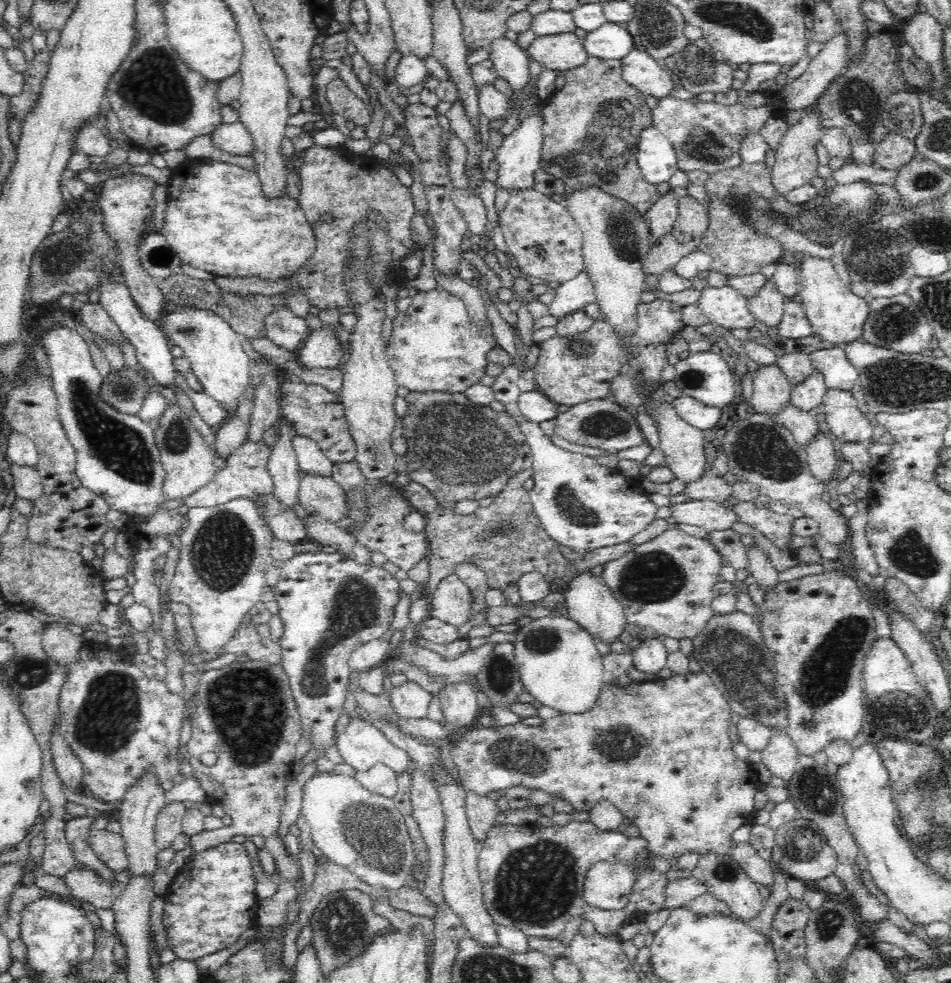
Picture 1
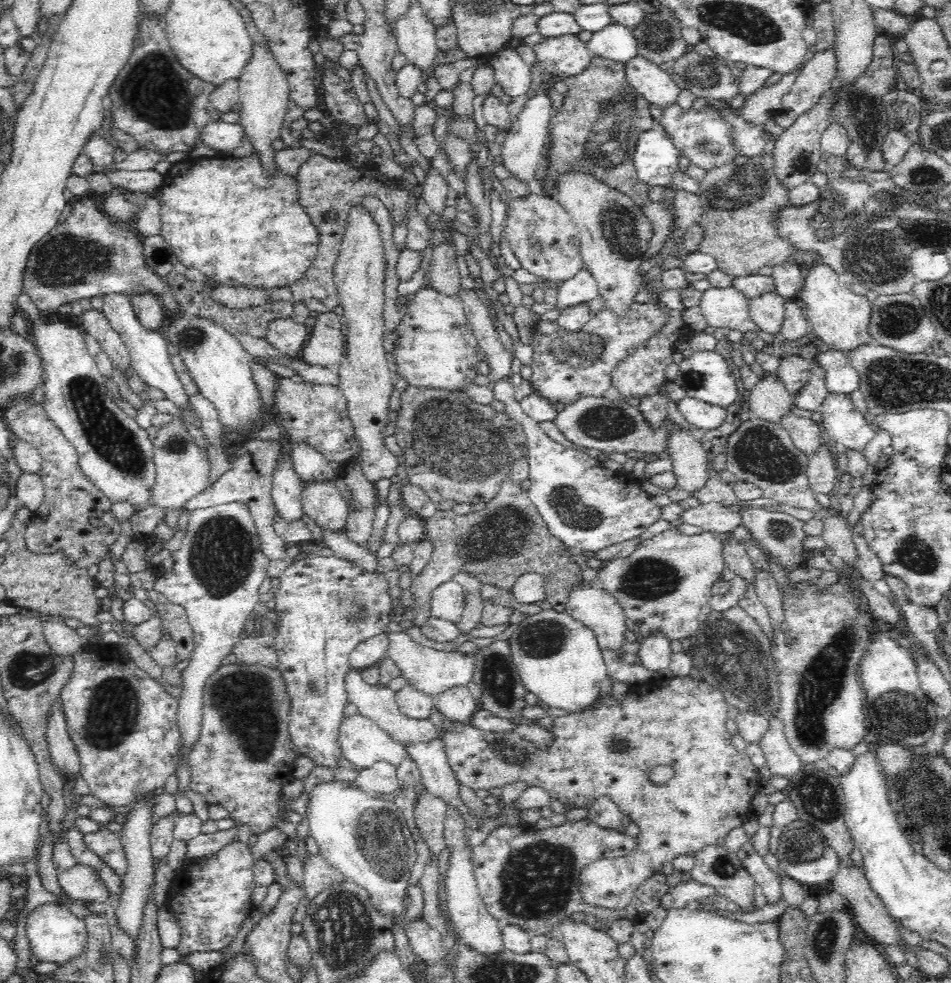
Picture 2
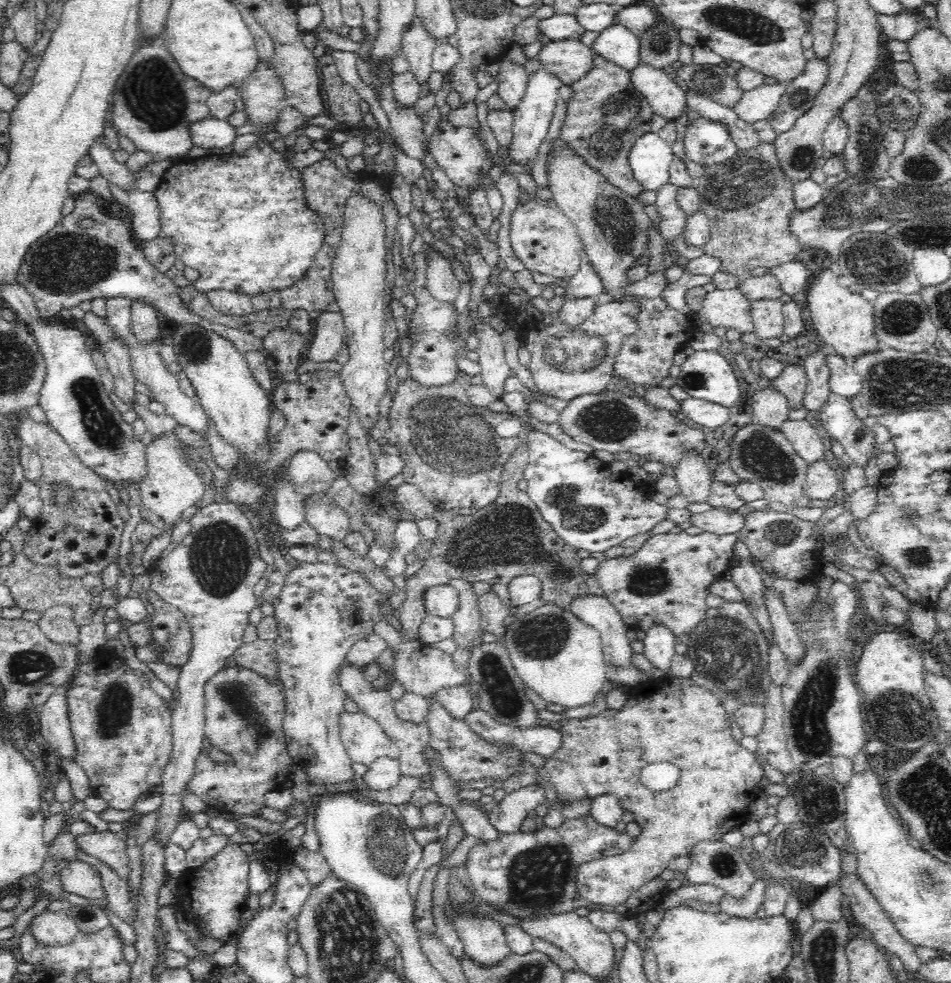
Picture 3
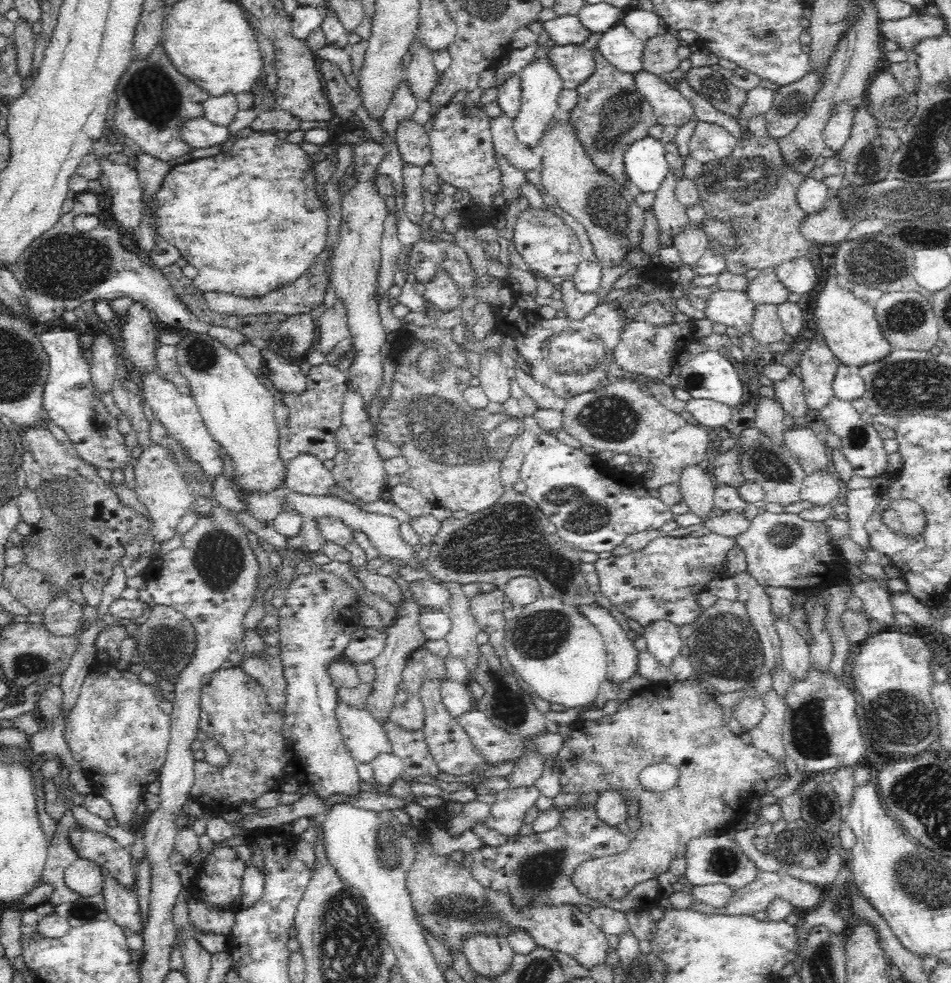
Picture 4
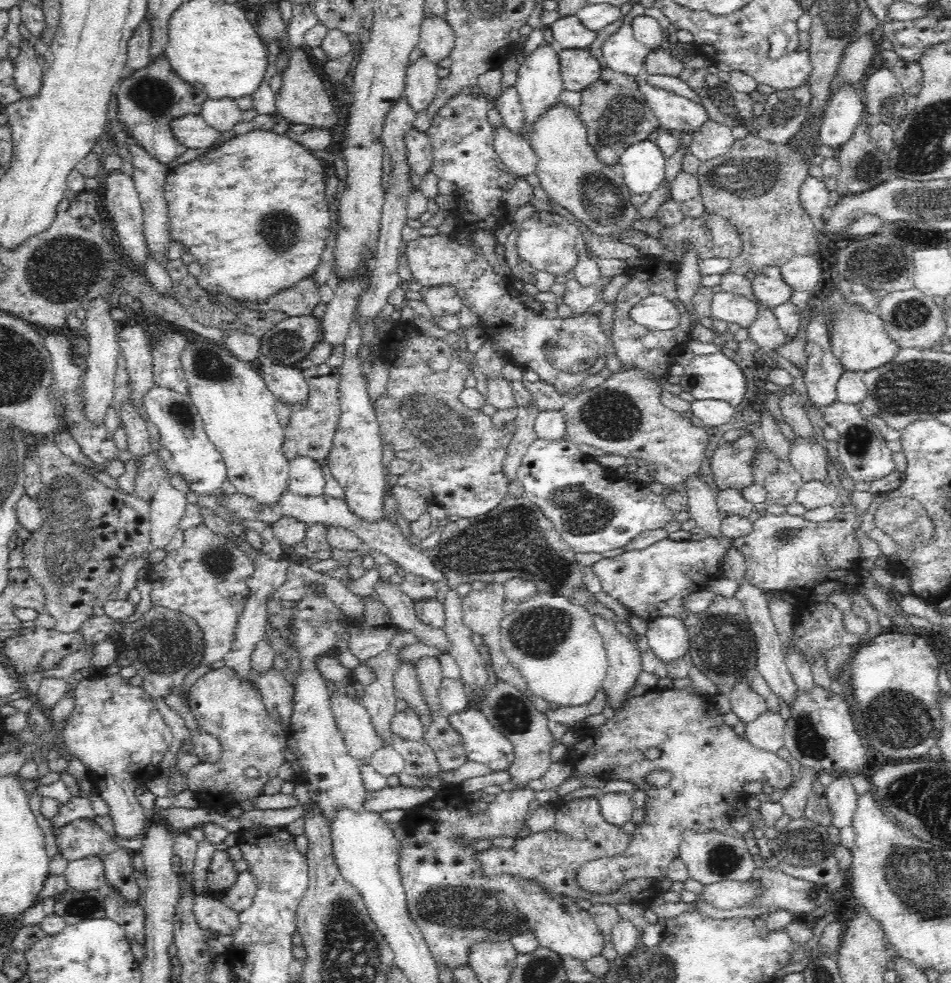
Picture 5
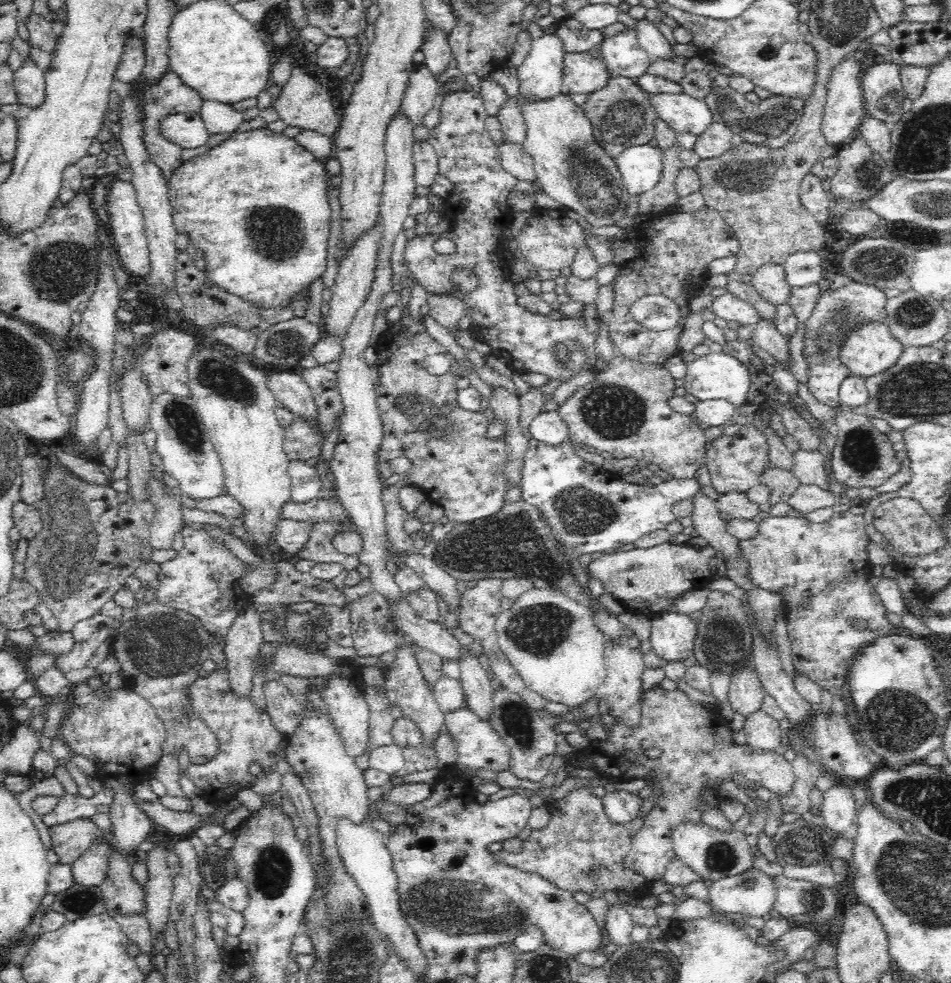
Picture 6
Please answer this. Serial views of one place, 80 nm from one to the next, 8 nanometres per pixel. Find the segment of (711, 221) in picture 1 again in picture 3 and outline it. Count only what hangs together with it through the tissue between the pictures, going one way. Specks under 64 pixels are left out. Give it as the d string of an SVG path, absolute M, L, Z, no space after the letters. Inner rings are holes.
M760 141L753 147L748 147L747 149L738 149L735 153L736 154L734 154L733 158L726 160L726 162L722 162L722 164L714 164L714 166L706 167L704 176L695 181L695 186L699 192L699 195L701 196L700 208L706 211L706 214L708 214L710 217L710 240L706 242L704 252L710 256L720 258L722 261L722 272L744 277L749 275L750 271L754 268L758 268L758 266L772 270L775 266L784 264L785 262L792 262L796 256L800 256L800 254L804 252L805 246L802 246L802 243L800 243L800 237L792 233L792 229L790 229L792 218L794 218L794 214L796 214L797 210L793 195L795 180L793 180L790 176L787 176L785 171L779 166L774 143Z

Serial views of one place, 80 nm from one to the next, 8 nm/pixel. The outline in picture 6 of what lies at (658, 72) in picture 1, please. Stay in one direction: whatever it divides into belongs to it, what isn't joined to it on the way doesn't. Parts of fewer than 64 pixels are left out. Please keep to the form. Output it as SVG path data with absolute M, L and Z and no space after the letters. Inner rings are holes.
M658 94L648 95L651 100L652 109L655 114L668 123L668 126L677 134L693 134L700 136L713 122L713 116L704 100L698 101L694 96L688 94Z

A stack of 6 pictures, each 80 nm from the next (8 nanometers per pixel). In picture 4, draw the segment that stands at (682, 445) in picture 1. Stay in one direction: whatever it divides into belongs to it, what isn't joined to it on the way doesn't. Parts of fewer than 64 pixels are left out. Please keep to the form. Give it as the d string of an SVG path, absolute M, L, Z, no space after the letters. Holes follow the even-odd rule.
M700 465L686 468L682 472L679 487L682 491L683 502L692 514L700 518L702 525L706 525L715 518L712 508L715 507L714 490L716 486Z

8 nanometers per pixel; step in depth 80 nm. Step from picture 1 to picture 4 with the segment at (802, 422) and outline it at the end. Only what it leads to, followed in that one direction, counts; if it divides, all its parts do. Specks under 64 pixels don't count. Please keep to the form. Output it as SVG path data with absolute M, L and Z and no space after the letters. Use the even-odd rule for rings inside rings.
M790 426L785 428L784 442L806 476L824 472L831 456L824 440L817 437L811 428Z

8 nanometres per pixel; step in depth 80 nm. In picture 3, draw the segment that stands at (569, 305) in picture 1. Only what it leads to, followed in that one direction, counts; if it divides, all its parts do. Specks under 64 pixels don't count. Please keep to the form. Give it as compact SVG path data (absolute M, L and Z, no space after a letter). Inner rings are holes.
M582 259L578 272L568 279L563 297L597 297L604 291L604 283L596 267Z

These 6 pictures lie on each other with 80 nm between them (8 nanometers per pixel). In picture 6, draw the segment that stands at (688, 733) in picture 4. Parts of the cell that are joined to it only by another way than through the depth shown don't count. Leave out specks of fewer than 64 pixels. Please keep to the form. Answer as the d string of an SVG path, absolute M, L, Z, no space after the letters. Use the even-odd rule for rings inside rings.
M660 685L644 691L640 698L642 705L642 724L640 728L632 729L614 724L612 736L606 736L604 740L594 742L590 746L590 752L599 748L594 754L587 755L586 764L588 772L597 775L603 780L616 779L643 779L649 782L650 787L661 791L660 798L654 807L643 818L643 824L633 835L632 848L628 851L624 863L630 869L640 873L649 881L656 881L663 878L666 865L675 857L673 844L670 838L670 826L674 827L682 821L702 822L702 809L709 806L708 802L699 797L703 796L702 791L706 788L716 790L715 785L722 780L732 780L735 773L748 778L750 782L767 788L772 796L787 796L796 782L793 766L784 758L783 754L775 751L760 750L750 747L748 744L737 744L731 737L732 729L729 723L725 722L720 713L713 708L706 708L690 699L682 690L664 690ZM647 748L658 748L658 758L647 758Z

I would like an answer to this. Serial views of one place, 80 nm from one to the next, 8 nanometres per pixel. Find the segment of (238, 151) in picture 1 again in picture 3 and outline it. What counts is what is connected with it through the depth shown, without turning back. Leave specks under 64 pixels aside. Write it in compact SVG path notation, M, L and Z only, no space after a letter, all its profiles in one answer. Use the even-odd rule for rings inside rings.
M212 117L191 122L187 132L193 146L212 149L215 152L231 145L238 136L236 129L228 121Z

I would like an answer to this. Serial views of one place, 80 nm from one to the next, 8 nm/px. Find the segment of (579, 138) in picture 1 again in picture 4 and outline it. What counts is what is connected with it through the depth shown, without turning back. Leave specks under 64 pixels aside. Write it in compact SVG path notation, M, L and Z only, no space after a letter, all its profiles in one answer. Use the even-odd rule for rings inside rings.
M599 50L592 52L597 70L577 89L578 103L569 113L570 122L576 125L586 153L598 168L616 176L626 188L633 189L624 173L624 154L634 141L650 134L650 127L658 124L658 119L639 93L635 76L615 70Z

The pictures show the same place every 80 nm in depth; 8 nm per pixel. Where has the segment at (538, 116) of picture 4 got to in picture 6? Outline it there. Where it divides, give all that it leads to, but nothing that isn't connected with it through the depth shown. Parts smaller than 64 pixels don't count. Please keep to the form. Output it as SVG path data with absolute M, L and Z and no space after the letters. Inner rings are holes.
M556 34L532 41L528 56L518 70L521 81L520 96L531 99L554 98L564 92L563 65L566 57L562 40Z

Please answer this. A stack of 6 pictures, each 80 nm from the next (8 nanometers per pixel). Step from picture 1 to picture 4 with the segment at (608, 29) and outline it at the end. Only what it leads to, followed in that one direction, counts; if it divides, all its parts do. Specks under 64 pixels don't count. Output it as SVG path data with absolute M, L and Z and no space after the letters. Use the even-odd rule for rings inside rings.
M620 22L616 24L614 28L603 34L602 39L598 42L597 50L600 51L606 61L608 61L615 70L636 76L643 70L643 61L641 59L644 55L645 48L646 44L634 36L634 34Z

